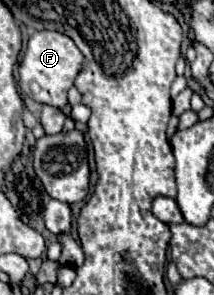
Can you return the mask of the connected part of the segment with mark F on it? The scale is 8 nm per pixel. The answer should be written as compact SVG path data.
M37 31L29 37L27 51L19 63L19 87L33 101L63 109L67 105L67 91L81 69L83 55L71 37L57 31Z

